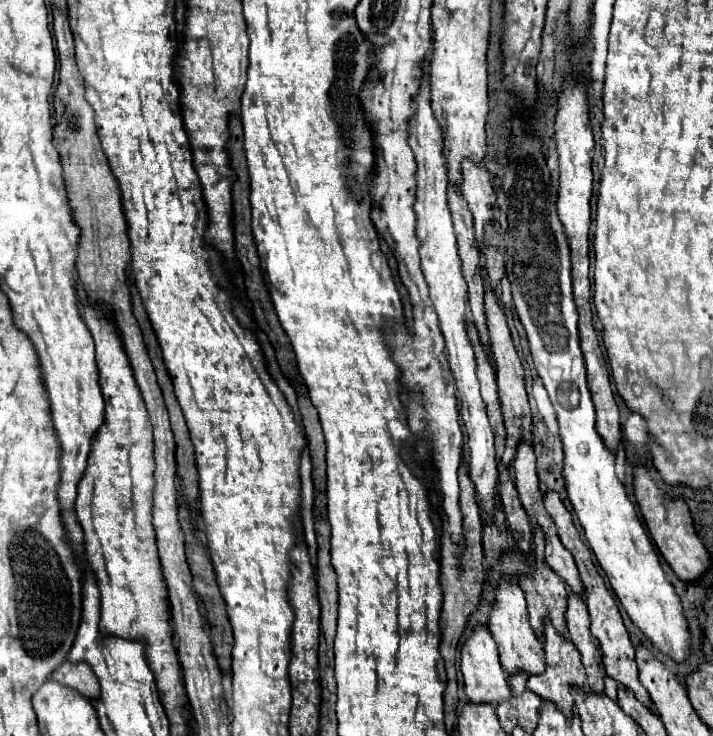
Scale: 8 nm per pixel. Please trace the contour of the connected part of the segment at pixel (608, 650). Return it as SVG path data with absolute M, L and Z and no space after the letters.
M548 491L548 493L546 493L544 505L546 505L550 517L552 517L554 523L556 523L556 531L558 531L560 541L562 541L564 547L572 553L572 557L574 557L574 561L576 561L576 565L578 565L580 579L582 579L584 589L586 589L586 605L588 605L590 619L592 619L590 631L592 631L592 635L600 641L602 663L604 663L606 675L612 677L612 679L616 681L616 685L630 689L630 691L636 695L636 699L640 699L646 707L650 707L650 711L654 711L654 705L652 705L652 699L650 699L648 691L646 691L646 689L640 685L640 681L638 681L638 667L636 667L634 647L632 647L632 643L630 643L630 635L628 635L628 631L626 631L626 627L624 627L624 621L622 621L622 615L620 615L620 611L618 611L618 605L616 605L612 593L606 589L604 579L602 579L600 573L596 571L588 547L582 543L582 539L580 539L580 535L578 535L578 531L576 531L576 527L574 527L572 515L568 513L568 509L566 509L564 503L560 501L558 493L554 493L554 491Z

